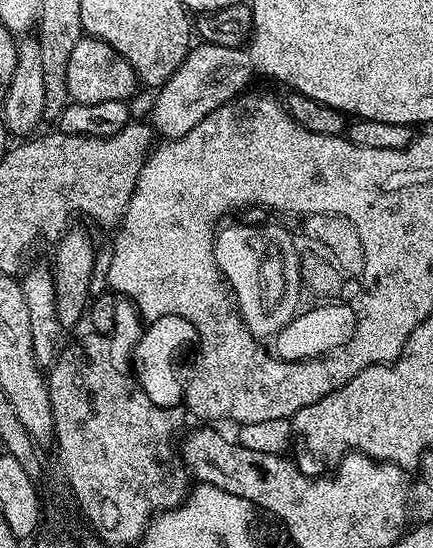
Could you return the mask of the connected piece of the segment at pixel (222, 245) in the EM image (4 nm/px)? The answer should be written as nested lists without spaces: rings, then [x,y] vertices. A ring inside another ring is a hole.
[[[235,225],[224,229],[216,234],[214,253],[222,276],[237,302],[238,313],[254,337],[272,338],[296,316],[298,295],[303,288],[303,264],[299,261],[299,247],[297,249],[292,235],[279,225]]]

